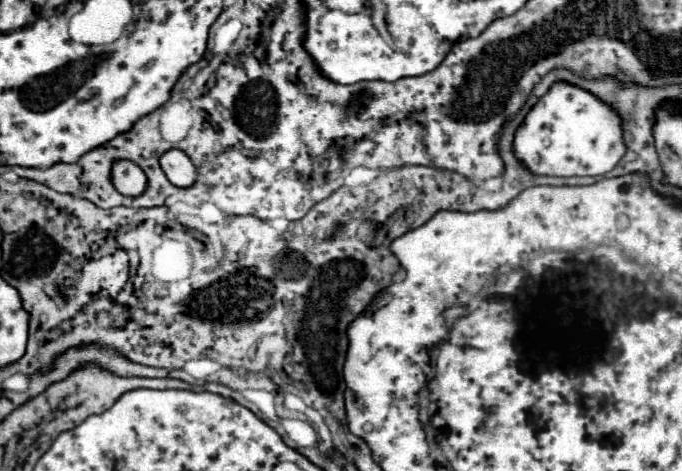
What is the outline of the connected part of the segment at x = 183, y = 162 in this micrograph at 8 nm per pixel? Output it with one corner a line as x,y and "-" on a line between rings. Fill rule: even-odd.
167,150
165,154
161,154
159,164
167,176
167,180
179,188
187,188
193,184
197,172
193,162
189,160
189,156
183,150

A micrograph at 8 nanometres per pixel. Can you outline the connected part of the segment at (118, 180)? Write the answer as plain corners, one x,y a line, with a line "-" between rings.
115,160
111,166
111,184
125,196
139,196
145,190
147,178
143,170
131,160

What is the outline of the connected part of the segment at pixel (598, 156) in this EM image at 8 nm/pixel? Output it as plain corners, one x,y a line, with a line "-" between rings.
565,80
555,82
549,92
527,112
515,130
513,154
517,162
537,176
603,176
611,172
625,152
619,116
599,96

